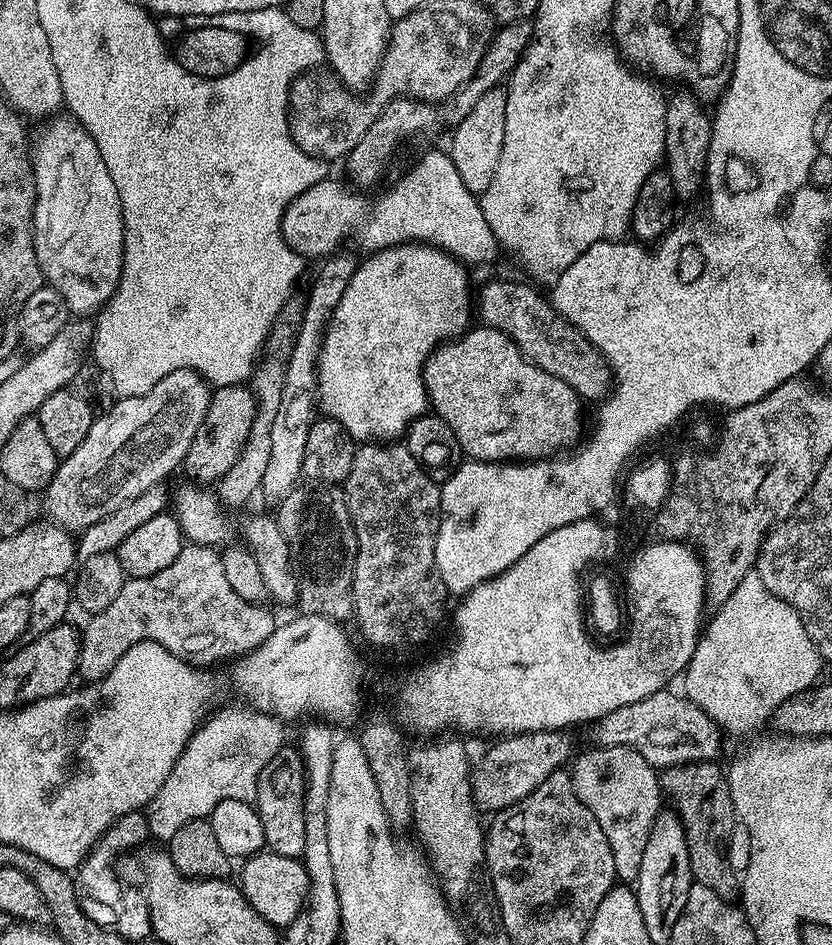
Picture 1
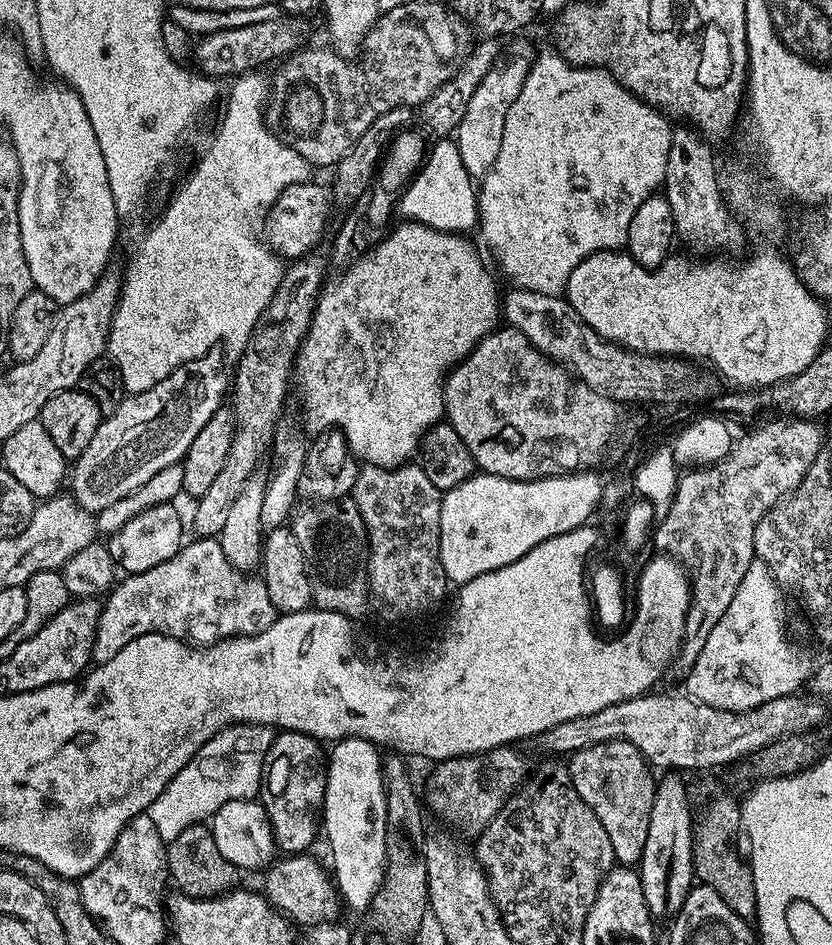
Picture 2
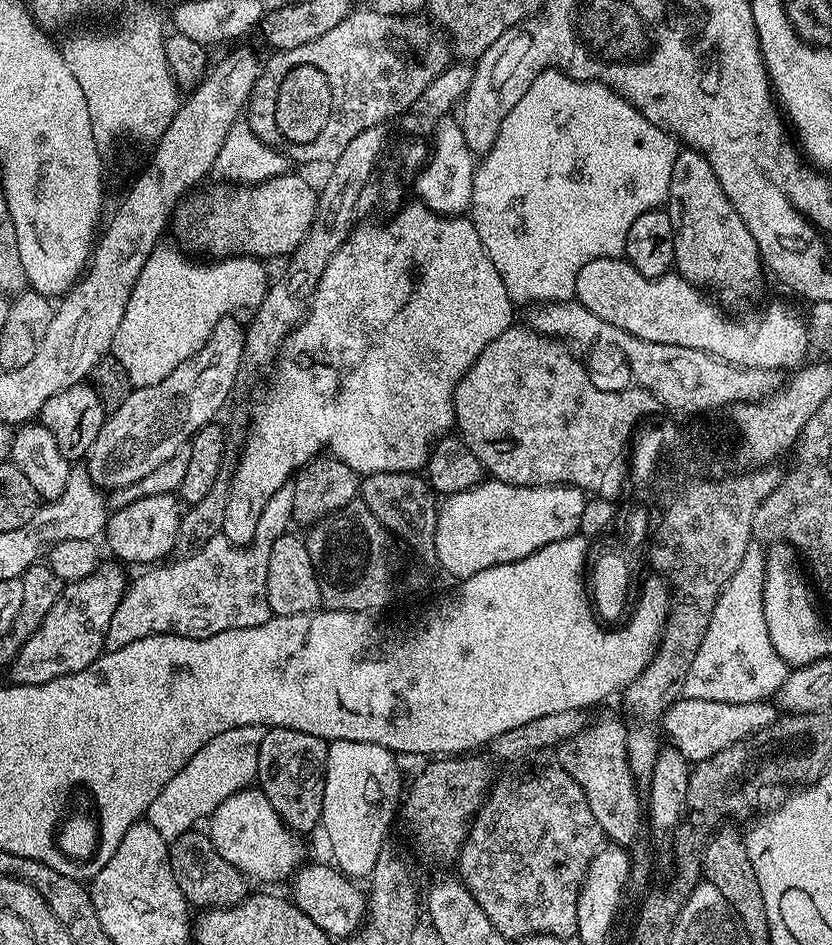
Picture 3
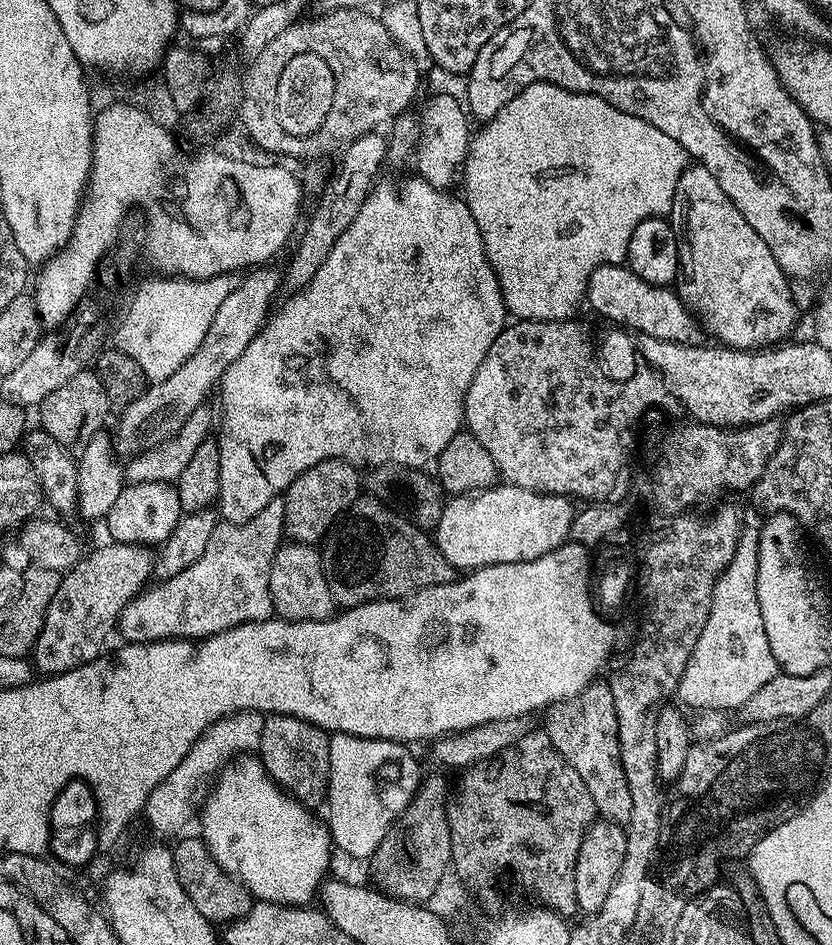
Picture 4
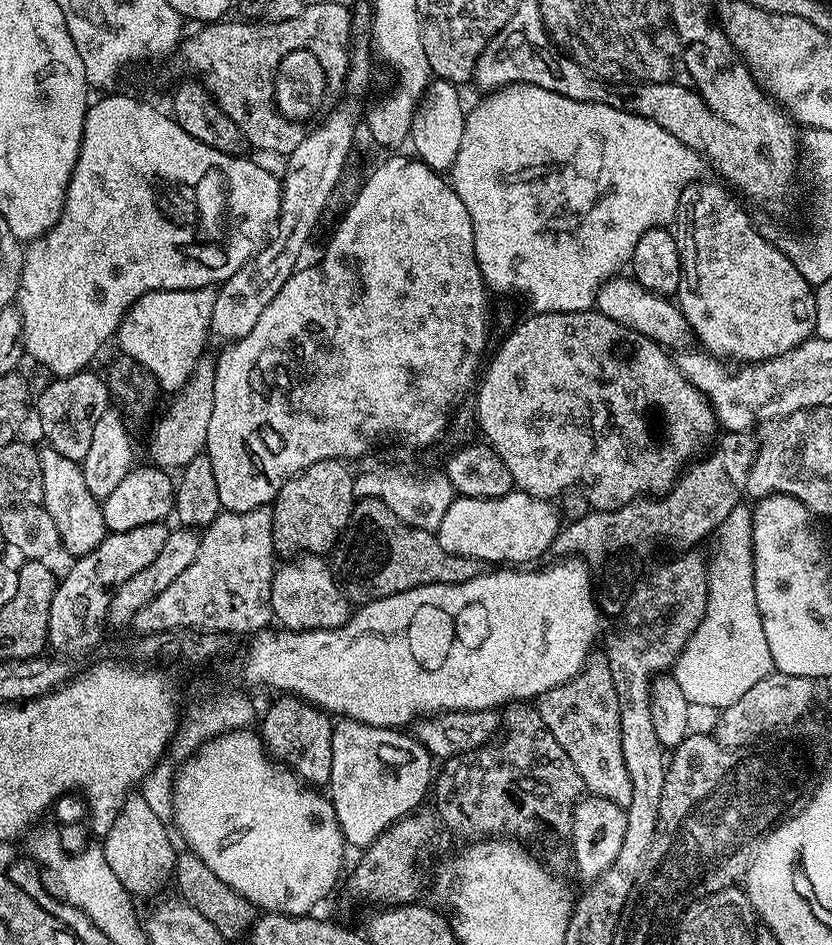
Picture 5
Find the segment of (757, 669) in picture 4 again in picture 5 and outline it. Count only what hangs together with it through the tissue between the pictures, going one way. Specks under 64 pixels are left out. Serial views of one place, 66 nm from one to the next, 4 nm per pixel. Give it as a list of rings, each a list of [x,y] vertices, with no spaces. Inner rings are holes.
[[[741,502],[730,510],[730,518],[722,522],[715,537],[716,549],[707,557],[708,605],[704,621],[686,642],[674,669],[682,694],[697,709],[719,709],[720,696],[740,698],[750,686],[774,671],[754,590],[753,534],[752,508]]]

